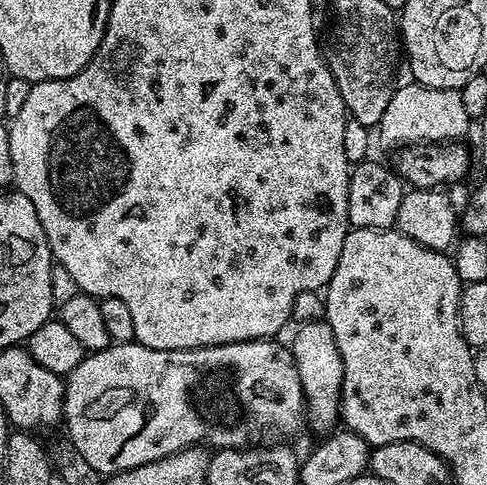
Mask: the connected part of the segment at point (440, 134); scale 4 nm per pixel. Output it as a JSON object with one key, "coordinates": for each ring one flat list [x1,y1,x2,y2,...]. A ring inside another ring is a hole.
{"coordinates":[[408,82,408,85,391,93,388,106,378,125,378,132,386,142,410,142,425,140,428,142,444,142,456,138,468,130,468,112,462,93,457,87,434,89,431,86,419,86]]}

